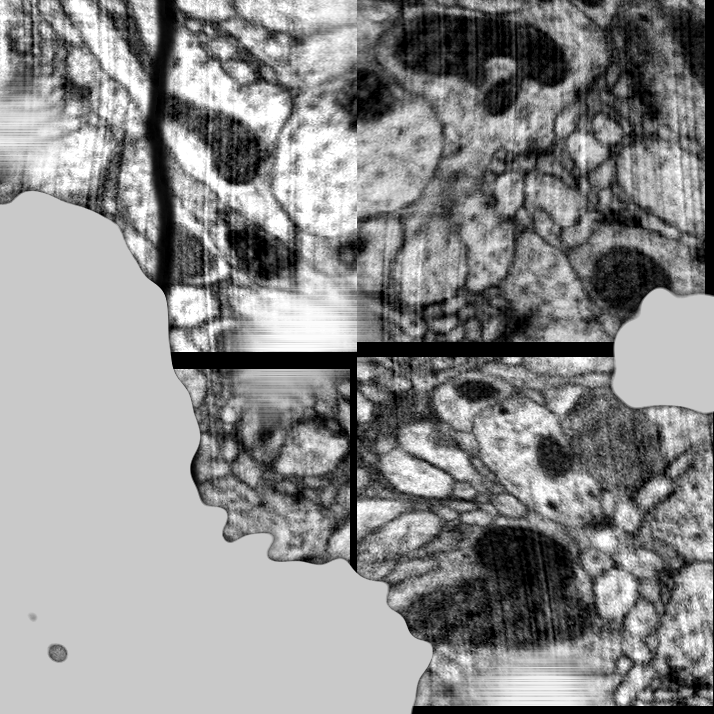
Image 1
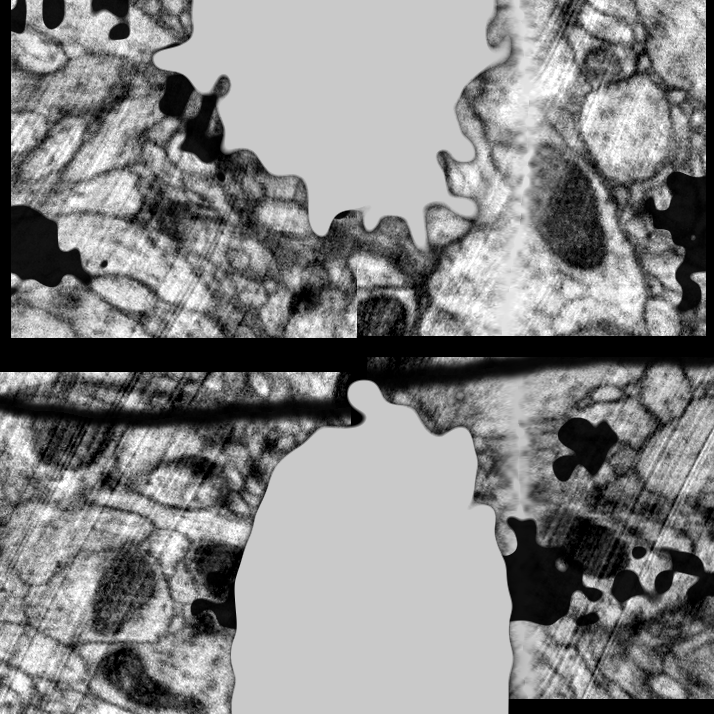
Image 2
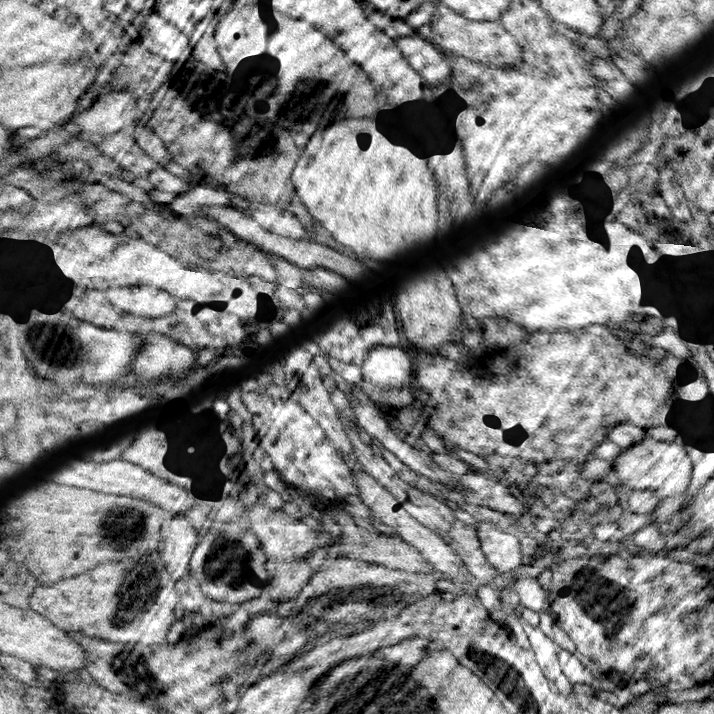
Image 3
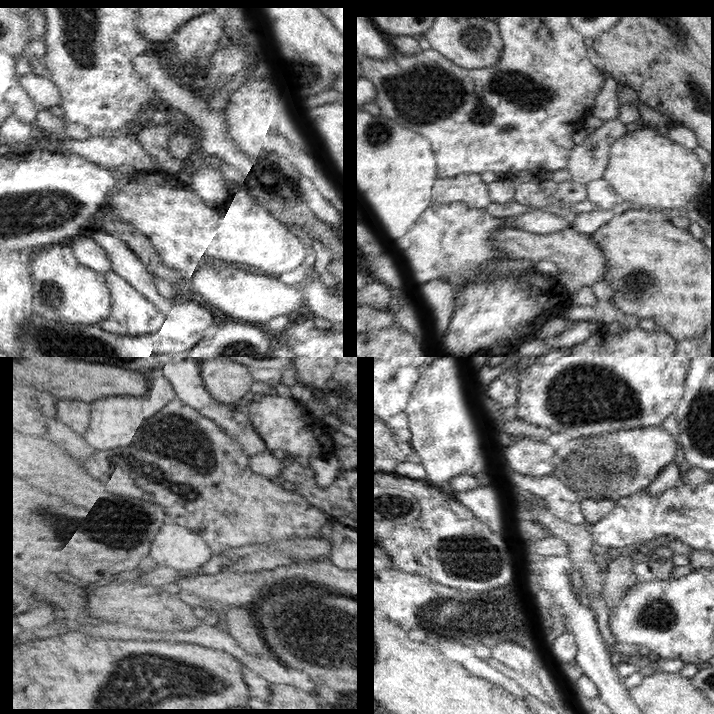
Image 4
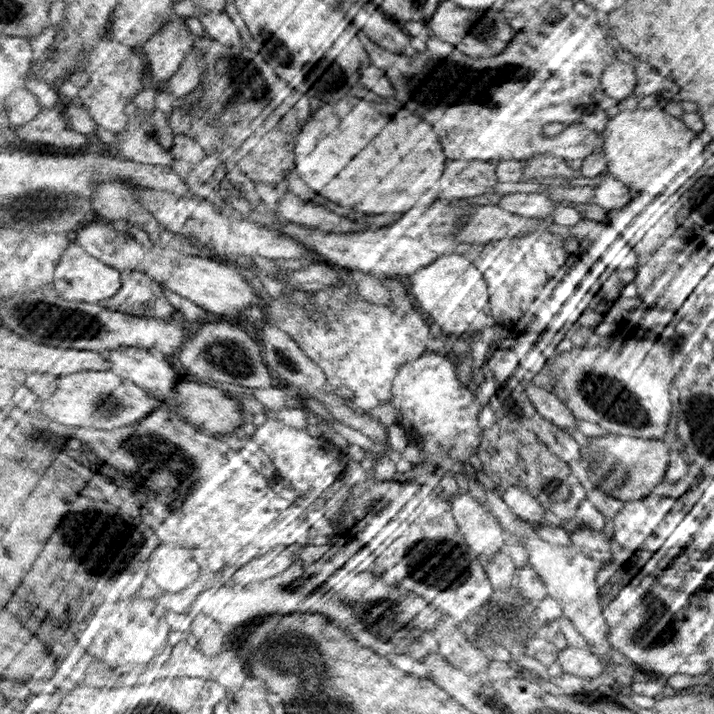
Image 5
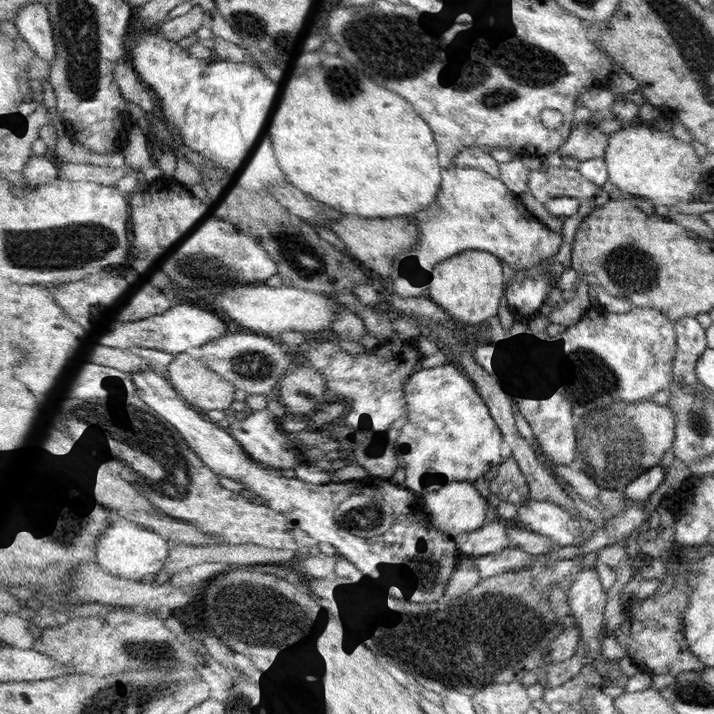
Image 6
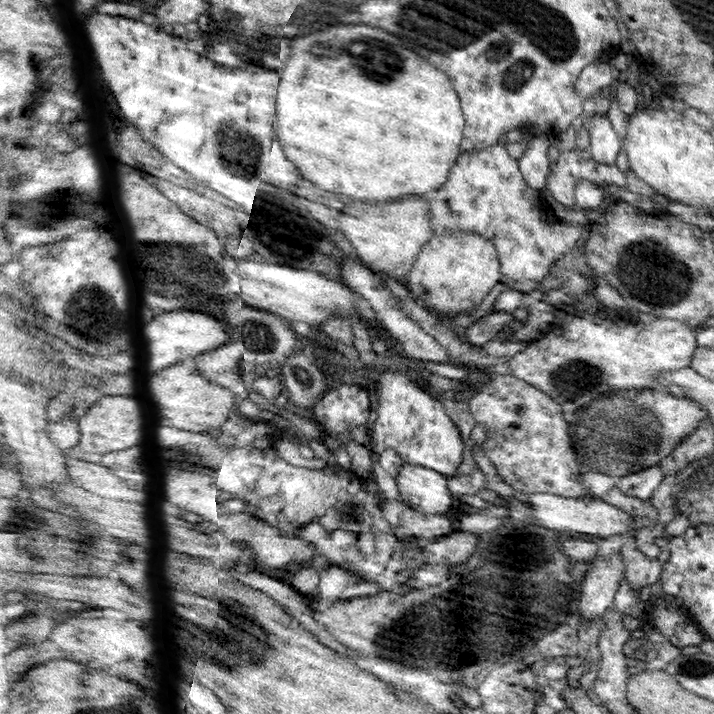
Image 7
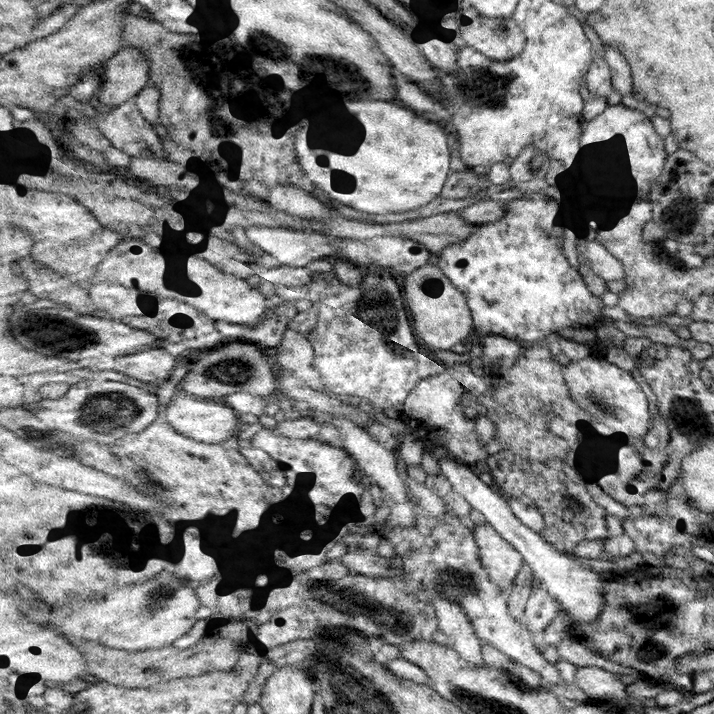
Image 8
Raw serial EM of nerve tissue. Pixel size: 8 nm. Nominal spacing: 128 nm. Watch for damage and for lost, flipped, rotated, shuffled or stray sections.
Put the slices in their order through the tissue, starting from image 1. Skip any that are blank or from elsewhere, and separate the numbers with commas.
1, 7, 6, 4, 5, 8, 3, 2

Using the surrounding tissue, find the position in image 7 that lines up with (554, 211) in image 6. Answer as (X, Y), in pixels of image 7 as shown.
(567, 203)

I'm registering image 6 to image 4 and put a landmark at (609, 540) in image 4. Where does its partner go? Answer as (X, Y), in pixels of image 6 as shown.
(607, 535)

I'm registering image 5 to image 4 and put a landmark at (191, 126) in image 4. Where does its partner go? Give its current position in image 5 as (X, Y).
(179, 111)

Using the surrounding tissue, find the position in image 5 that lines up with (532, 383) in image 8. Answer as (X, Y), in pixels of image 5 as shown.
(548, 381)

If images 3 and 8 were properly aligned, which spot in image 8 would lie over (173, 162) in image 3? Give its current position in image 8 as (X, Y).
(177, 141)

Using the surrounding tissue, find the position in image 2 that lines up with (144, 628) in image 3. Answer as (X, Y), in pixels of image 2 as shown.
(132, 628)

